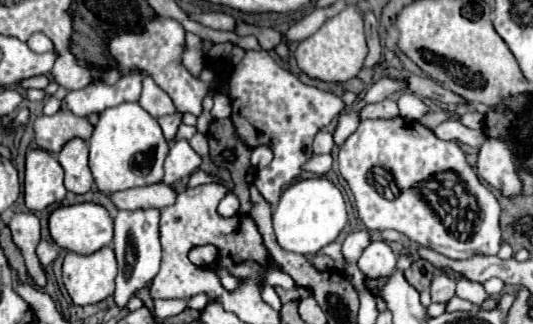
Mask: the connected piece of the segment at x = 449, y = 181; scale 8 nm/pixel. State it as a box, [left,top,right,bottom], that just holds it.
[339,117,501,259]

